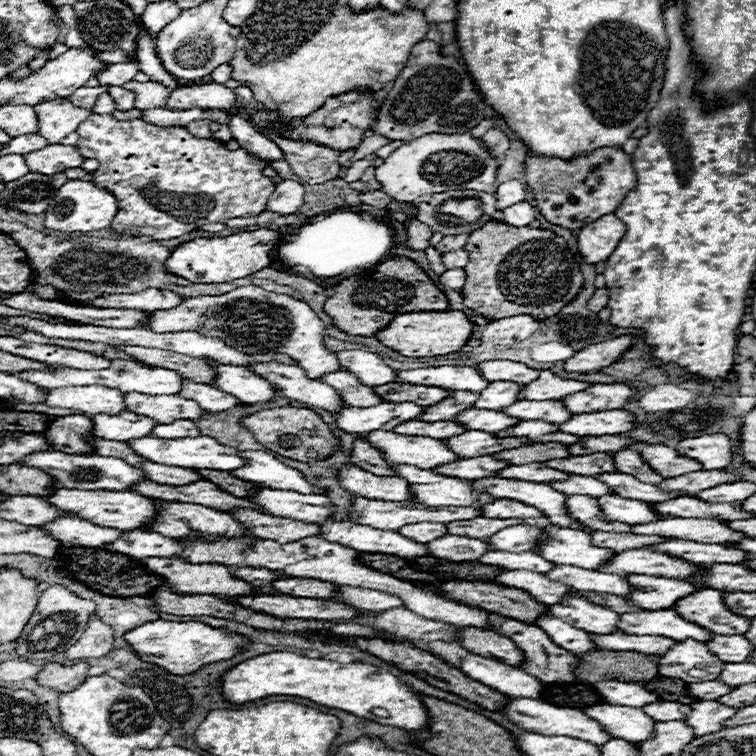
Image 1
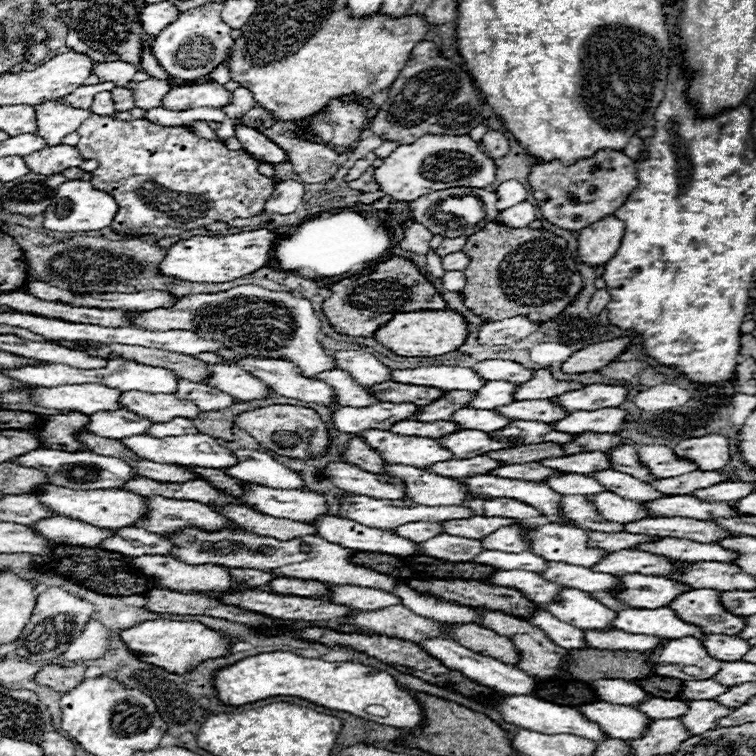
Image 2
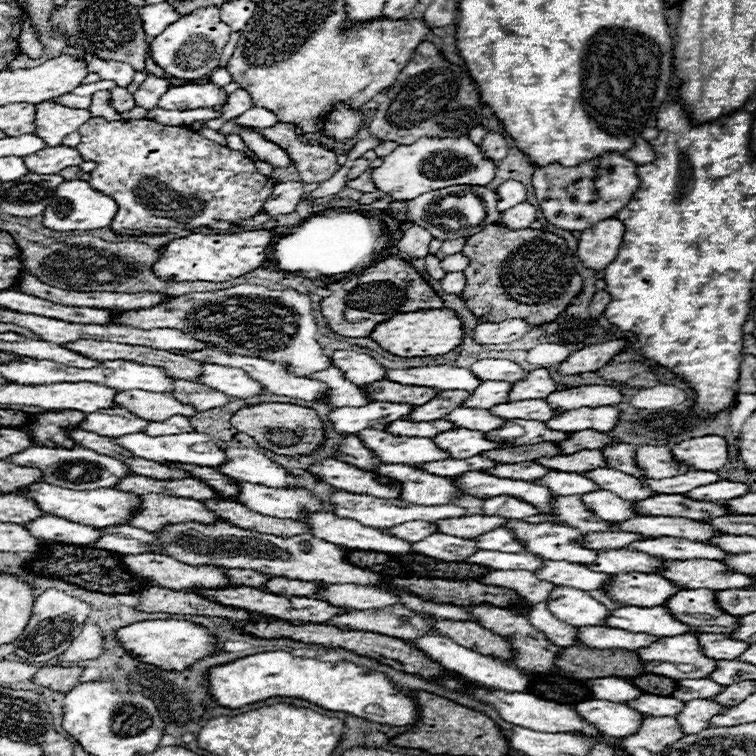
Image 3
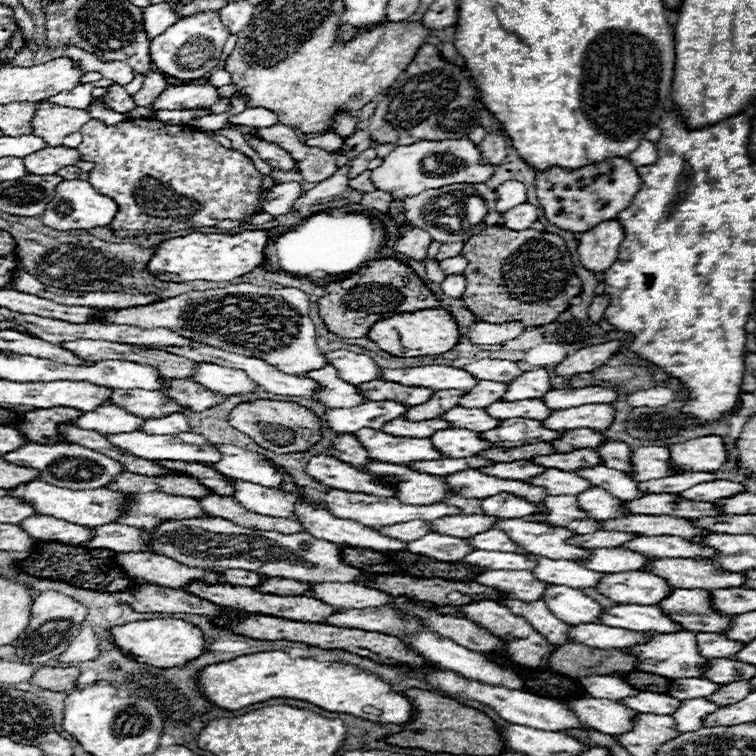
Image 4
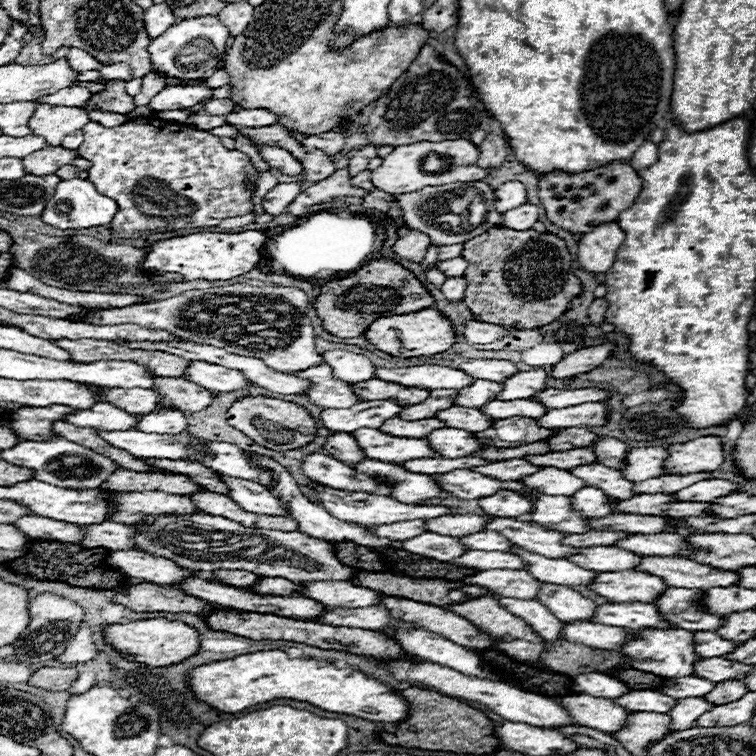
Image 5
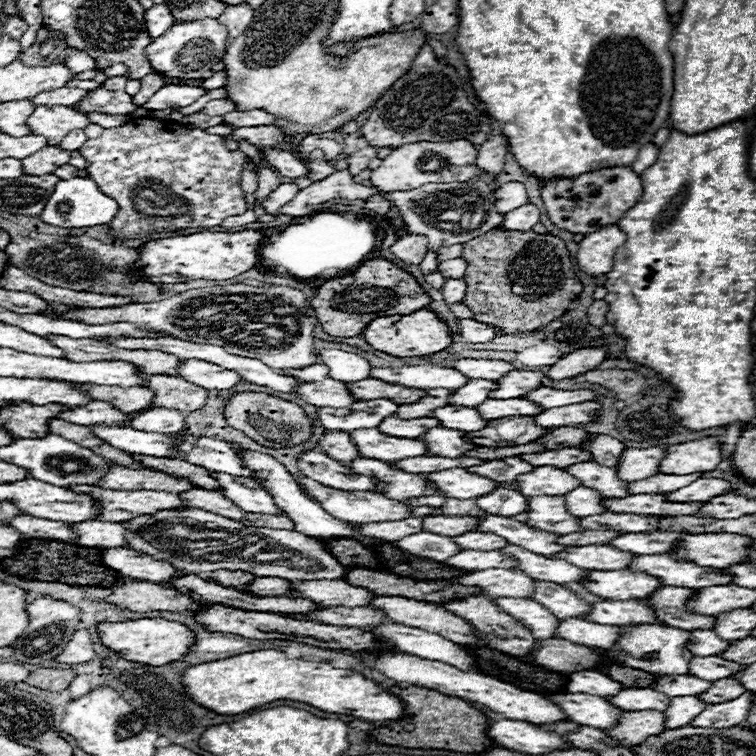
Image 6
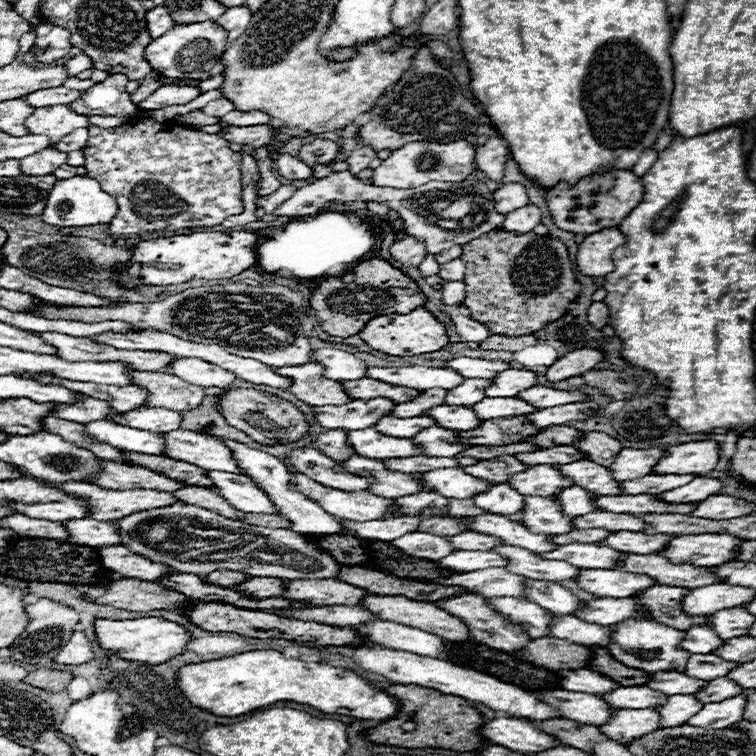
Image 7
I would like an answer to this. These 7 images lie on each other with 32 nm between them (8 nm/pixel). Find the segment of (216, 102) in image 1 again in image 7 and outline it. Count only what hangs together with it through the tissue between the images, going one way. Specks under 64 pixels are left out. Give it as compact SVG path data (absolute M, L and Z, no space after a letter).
M166 84L160 86L152 96L148 96L140 108L142 110L160 110L166 106L176 106L176 104L188 104L194 98L198 98L202 92L194 86L176 86L176 84Z

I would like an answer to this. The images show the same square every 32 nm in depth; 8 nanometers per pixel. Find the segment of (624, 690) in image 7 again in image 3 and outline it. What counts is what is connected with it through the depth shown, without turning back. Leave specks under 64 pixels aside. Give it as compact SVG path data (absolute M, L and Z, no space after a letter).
M642 694L638 700L630 702L632 708L640 710L642 714L648 716L678 716L684 710L684 702L676 698L664 698L656 694Z

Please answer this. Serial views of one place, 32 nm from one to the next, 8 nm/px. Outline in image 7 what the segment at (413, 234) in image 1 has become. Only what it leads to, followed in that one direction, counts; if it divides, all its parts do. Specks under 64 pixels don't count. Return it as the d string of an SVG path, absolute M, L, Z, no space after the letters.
M404 236L402 240L390 246L390 254L404 266L418 266L426 256L426 244L412 236Z

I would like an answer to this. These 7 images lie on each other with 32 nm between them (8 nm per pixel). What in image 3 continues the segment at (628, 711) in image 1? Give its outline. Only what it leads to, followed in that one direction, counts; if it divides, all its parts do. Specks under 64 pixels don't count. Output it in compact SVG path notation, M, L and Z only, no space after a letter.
M584 700L574 704L574 710L610 738L626 738L636 734L644 720L644 714L638 710L608 700Z

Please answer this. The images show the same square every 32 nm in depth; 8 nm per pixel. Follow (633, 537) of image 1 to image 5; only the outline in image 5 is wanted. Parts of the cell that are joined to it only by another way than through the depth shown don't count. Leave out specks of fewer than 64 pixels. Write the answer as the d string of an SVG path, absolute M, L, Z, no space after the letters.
M592 530L586 534L570 534L570 538L564 538L570 546L576 548L592 548L592 546L612 546L618 540L628 538L625 532L608 532L608 530Z

